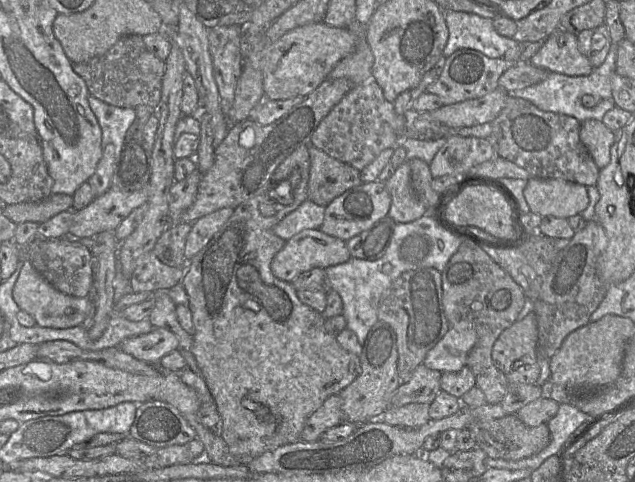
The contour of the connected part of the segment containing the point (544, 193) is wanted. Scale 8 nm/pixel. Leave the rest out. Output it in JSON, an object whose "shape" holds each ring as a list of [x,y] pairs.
{"shape":[[[531,177],[524,188],[530,211],[541,217],[569,218],[589,205],[587,187],[563,179]]]}

